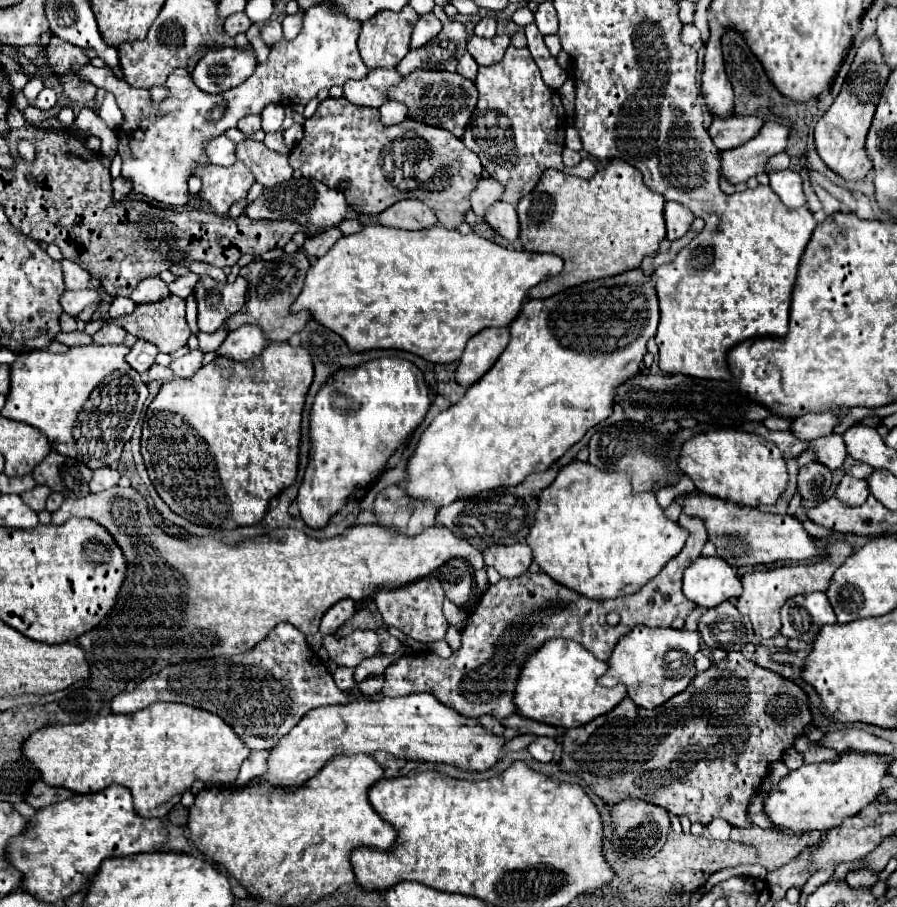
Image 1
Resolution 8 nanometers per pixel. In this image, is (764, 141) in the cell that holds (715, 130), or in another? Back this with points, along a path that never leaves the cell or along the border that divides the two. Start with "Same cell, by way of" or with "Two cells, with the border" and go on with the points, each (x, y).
Two cells, with the border (721, 151), (735, 149), (736, 147), (741, 147), (744, 143), (750, 142), (750, 139), (754, 139), (762, 130), (765, 122)

